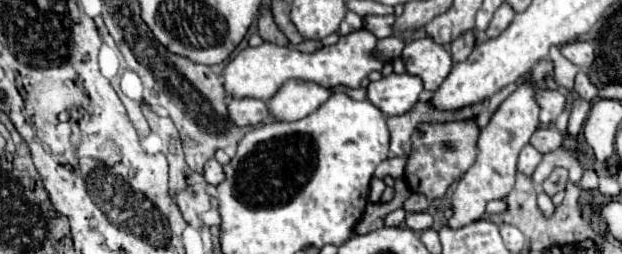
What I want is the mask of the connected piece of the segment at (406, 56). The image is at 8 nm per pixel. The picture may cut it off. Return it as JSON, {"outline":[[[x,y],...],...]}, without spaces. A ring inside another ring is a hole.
{"outline":[[[431,37],[411,41],[403,49],[403,61],[407,73],[421,77],[427,91],[435,91],[453,67],[451,51],[445,45],[435,43]]]}

